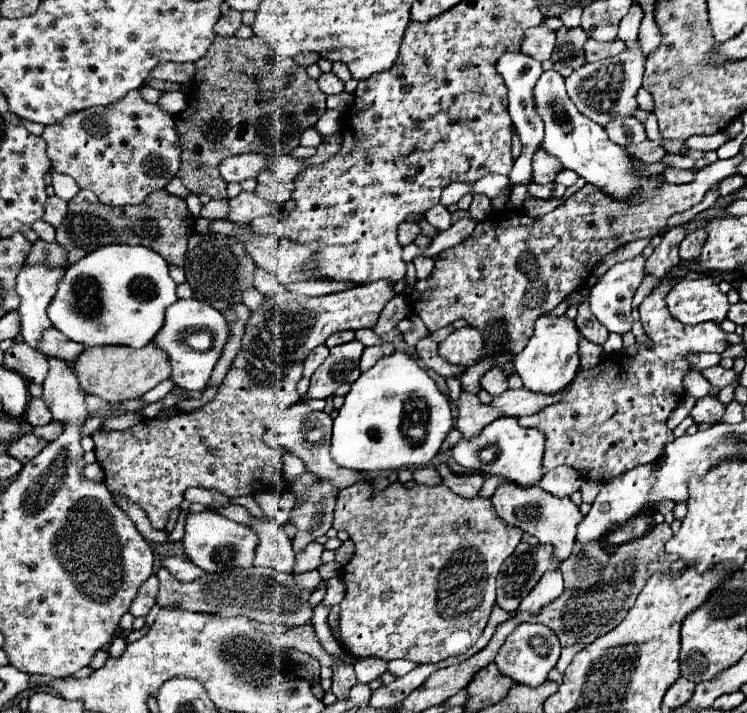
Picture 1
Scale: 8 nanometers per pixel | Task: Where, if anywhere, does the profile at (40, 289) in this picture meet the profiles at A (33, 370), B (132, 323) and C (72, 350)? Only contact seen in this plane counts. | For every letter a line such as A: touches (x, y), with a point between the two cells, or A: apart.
A: touches (33, 348)
B: touches (51, 299)
C: touches (40, 339)

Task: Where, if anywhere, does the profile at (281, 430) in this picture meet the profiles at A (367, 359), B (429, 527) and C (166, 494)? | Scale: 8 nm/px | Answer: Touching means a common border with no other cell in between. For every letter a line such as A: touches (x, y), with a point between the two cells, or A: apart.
A: apart
B: touches (352, 483)
C: touches (292, 403)

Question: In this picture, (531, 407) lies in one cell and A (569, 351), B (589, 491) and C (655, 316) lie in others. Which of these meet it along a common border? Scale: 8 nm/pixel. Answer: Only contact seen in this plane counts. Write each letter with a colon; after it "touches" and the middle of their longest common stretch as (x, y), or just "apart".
A: touches (541, 393)
B: apart
C: touches (543, 408)

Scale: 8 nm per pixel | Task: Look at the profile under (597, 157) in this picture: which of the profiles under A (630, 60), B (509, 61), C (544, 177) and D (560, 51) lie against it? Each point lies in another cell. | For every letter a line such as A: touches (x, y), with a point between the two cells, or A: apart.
A: touches (579, 109)
B: touches (535, 109)
C: touches (553, 156)
D: touches (559, 73)

